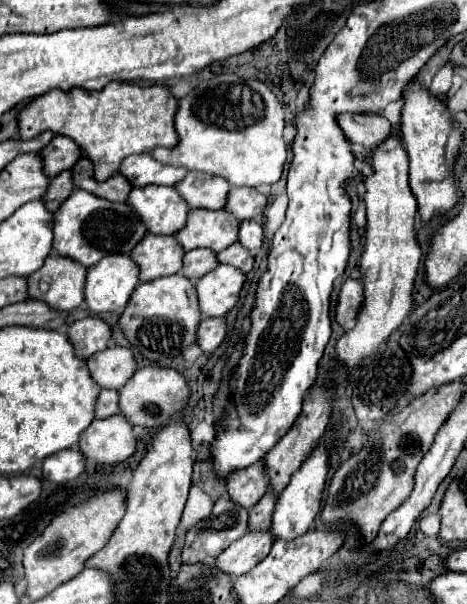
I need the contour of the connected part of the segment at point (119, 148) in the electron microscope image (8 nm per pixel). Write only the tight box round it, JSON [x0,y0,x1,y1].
[17,82,177,182]

